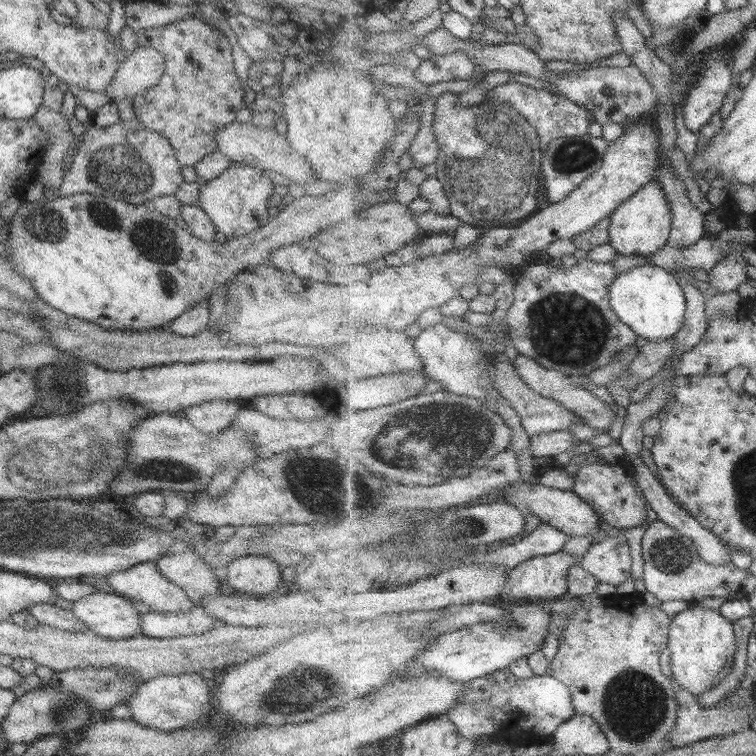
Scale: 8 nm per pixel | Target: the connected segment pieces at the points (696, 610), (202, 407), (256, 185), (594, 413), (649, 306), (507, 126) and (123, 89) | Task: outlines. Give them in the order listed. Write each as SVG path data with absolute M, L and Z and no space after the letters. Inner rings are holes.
M691 605L673 615L671 627L669 648L672 650L670 665L674 680L695 697L705 694L715 686L715 678L732 662L737 652L737 636L732 622L723 618L718 610Z
M213 400L191 406L183 411L183 415L199 431L212 435L231 425L239 410L239 404L234 400Z
M231 163L219 176L205 181L200 187L197 205L207 214L216 228L227 238L243 236L263 226L269 218L267 198L273 194L273 182L268 173L243 163Z
M523 355L517 356L514 361L514 368L527 386L536 390L538 394L541 394L541 396L555 400L559 404L563 404L563 406L565 406L567 410L573 412L573 414L584 418L591 428L602 429L611 426L611 422L613 422L614 415L616 415L617 410L613 411L612 408L609 408L609 405L595 398L589 390L574 386L572 378L563 375L561 372L544 368L537 361Z
M655 265L636 266L623 271L609 285L610 305L639 337L647 342L675 337L686 321L688 302L679 278Z
M444 91L436 100L435 120L432 126L434 136L440 145L437 171L435 176L443 183L445 192L451 201L452 216L462 222L486 231L497 226L509 226L515 220L532 216L539 210L537 188L541 180L541 140L538 130L507 101L483 101L472 107L457 106L455 93Z
M148 46L136 47L117 67L106 86L106 96L111 103L131 98L146 89L156 88L164 71L164 58Z

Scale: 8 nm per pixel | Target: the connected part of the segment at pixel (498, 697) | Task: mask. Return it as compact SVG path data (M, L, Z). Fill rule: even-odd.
M551 673L527 680L517 679L515 683L505 681L503 683L495 682L495 685L489 683L485 677L471 681L468 686L468 692L464 698L458 702L480 703L487 701L494 708L494 719L496 725L505 726L512 722L513 724L525 724L526 730L535 732L537 736L554 736L556 730L569 719L576 715L576 706L573 702L572 690L557 677ZM514 720L514 721L511 721Z

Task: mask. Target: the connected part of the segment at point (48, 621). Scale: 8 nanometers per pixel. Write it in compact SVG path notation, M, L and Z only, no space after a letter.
M34 604L28 609L29 614L37 620L38 624L47 625L49 627L66 630L67 632L83 632L88 627L81 624L77 618L73 617L68 609L61 609L54 604Z

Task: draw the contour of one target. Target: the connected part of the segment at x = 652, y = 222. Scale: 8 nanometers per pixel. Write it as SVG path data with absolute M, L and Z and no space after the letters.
M651 181L612 214L610 242L620 255L647 256L668 243L673 230L672 204L659 181Z

